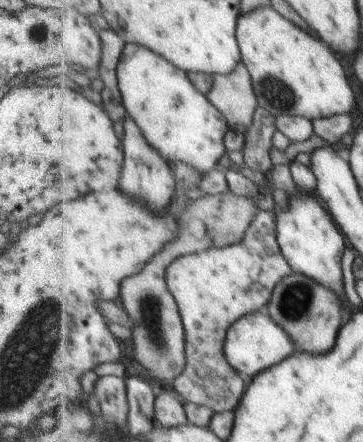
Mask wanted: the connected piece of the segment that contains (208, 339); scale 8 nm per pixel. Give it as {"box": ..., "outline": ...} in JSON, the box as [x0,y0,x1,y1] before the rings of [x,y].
{"box":[166,209,294,414],"outline":[[[274,209],[261,210],[238,243],[178,256],[166,270],[166,284],[178,303],[185,326],[189,357],[184,372],[173,381],[173,386],[184,401],[208,406],[215,414],[234,411],[247,388],[246,380],[226,358],[230,327],[242,316],[267,309],[274,288],[294,272],[278,244],[276,224]]]}

